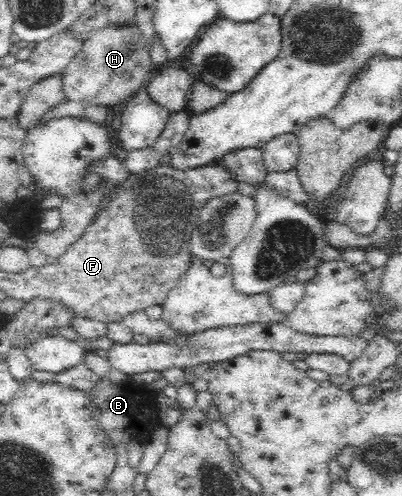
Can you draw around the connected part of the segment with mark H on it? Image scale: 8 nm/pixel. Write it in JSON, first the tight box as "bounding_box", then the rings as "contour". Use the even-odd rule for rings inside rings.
{"bounding_box":[63,25,155,108],"contour":[[[138,25],[122,28],[105,28],[95,32],[90,39],[83,43],[81,50],[75,55],[75,58],[65,67],[63,71],[64,96],[67,100],[76,102],[88,101],[89,103],[111,108],[124,101],[127,97],[135,94],[148,83],[148,80],[155,72],[151,65],[150,45],[142,38]]]}

